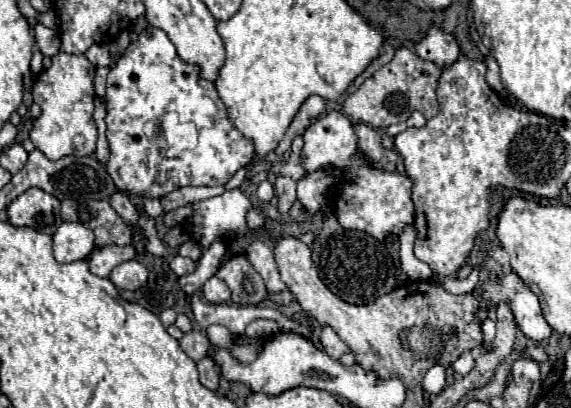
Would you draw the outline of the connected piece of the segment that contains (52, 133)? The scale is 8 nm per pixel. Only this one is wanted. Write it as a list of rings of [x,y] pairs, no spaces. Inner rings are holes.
[[[58,52],[56,56],[52,56],[50,68],[38,74],[32,88],[32,96],[34,102],[40,104],[42,114],[30,130],[30,140],[40,152],[46,154],[46,158],[58,160],[68,154],[92,156],[96,152],[96,124],[92,120],[94,72],[96,66],[92,66],[84,54]],[[74,136],[84,136],[86,142],[82,148],[74,148]]]

